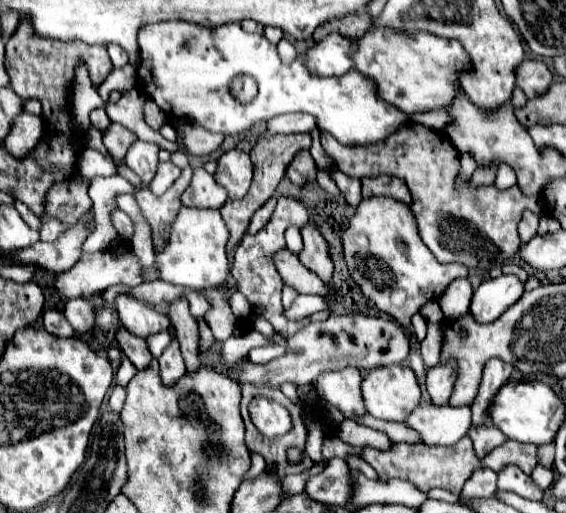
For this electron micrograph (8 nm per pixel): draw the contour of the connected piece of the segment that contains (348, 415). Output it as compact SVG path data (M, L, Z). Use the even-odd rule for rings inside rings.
M347 367L335 373L323 373L315 381L319 397L337 407L345 419L357 421L367 415L361 395L361 373L355 367Z

